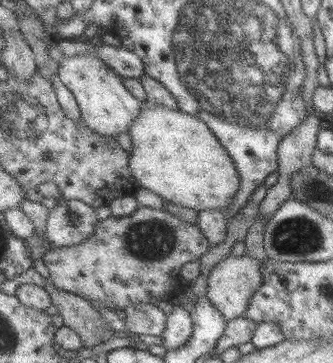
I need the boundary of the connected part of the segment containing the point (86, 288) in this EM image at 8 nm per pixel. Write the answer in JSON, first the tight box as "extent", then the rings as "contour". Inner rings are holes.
{"extent":[45,206,212,311],"contour":[[[141,206],[129,217],[111,216],[99,221],[95,235],[81,243],[69,247],[55,247],[46,255],[45,263],[51,271],[51,279],[63,291],[70,291],[101,303],[109,310],[126,311],[130,305],[142,303],[158,304],[159,301],[175,302],[176,297],[187,288],[183,270],[192,261],[199,261],[212,249],[211,240],[200,225],[193,225],[182,217],[163,209]]]}

